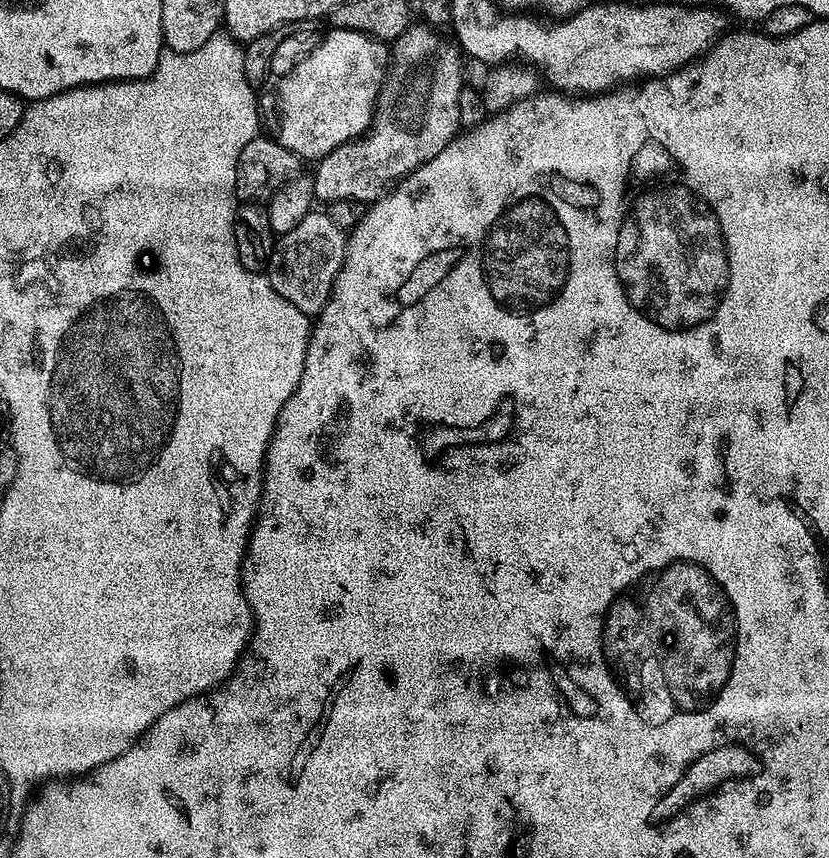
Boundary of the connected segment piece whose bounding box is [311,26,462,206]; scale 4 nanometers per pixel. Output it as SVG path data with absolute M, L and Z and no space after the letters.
M409 26L391 45L390 69L367 132L330 150L315 165L316 172L311 173L312 195L319 203L321 200L321 205L343 200L357 200L365 205L375 202L456 139L461 129L458 118L461 53L455 43L447 44L436 33L439 31L428 26L416 27Z

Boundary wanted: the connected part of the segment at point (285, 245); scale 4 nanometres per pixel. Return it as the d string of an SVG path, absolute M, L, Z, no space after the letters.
M313 210L294 226L286 235L279 237L268 254L266 275L270 286L290 302L290 306L298 306L302 314L309 318L319 316L320 311L332 293L336 276L344 262L344 245L346 234L334 222L330 222L327 211Z

